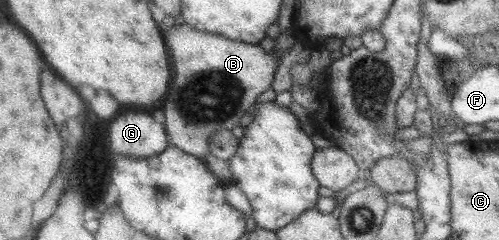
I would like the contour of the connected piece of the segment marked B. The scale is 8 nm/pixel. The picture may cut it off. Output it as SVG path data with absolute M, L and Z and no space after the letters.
M184 23L162 31L172 64L172 78L160 105L165 114L165 130L170 144L197 158L211 157L209 139L221 130L238 126L249 106L271 88L278 69L275 52L289 51L296 43L289 29L276 40L279 45L265 52L260 45L231 40L227 36L203 32Z

